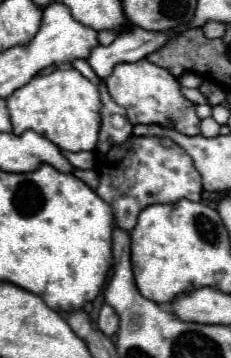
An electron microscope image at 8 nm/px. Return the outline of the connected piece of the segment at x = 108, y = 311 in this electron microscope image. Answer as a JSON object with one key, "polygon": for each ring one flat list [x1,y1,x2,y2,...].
{"polygon":[[104,304,102,308,100,308,100,316,98,316,98,328,106,334,106,336,112,336,116,330,118,330,118,324,120,324,120,320,118,320,118,316,116,316,116,312,108,306,108,304]]}

